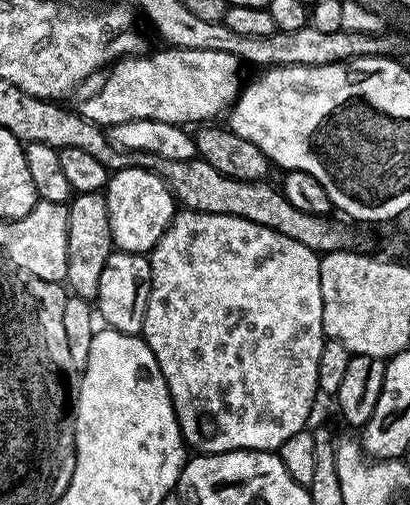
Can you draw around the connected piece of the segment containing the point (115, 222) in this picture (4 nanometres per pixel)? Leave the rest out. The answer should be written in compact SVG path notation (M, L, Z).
M118 168L103 189L107 202L107 218L111 218L114 249L148 254L163 238L175 215L175 197L164 180L152 168Z

